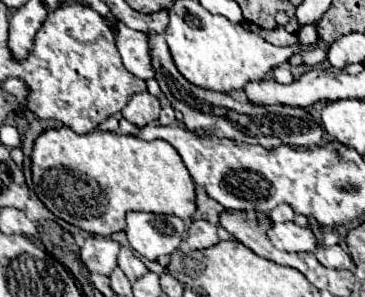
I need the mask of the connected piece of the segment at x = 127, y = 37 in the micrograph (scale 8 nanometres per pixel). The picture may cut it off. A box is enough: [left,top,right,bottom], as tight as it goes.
[107,18,155,80]

